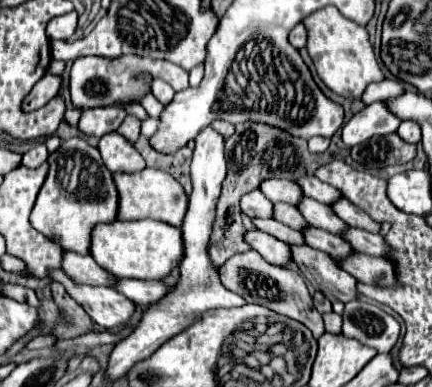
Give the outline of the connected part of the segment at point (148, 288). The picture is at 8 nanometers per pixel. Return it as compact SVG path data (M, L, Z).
M116 278L118 280L118 292L124 294L126 298L134 300L138 306L146 306L146 304L152 304L156 300L160 300L164 294L168 294L172 288L164 286L164 282L156 280L156 282L142 282L142 280L122 280L122 278Z

